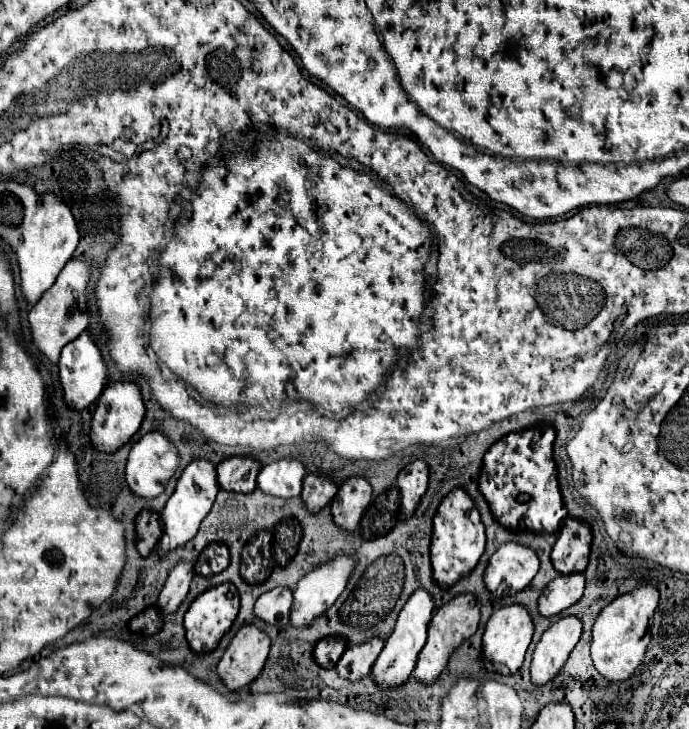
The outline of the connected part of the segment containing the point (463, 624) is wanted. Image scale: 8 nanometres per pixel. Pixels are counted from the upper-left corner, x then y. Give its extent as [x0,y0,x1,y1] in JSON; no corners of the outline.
[412,595,480,685]

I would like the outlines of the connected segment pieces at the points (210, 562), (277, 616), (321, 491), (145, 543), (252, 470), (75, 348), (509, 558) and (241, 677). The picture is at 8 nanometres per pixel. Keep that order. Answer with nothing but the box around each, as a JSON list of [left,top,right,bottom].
[[194,543,230,577],[254,587,292,627],[300,475,338,515],[136,511,160,557],[216,457,260,493],[60,333,106,409],[484,543,538,599],[218,625,270,691]]

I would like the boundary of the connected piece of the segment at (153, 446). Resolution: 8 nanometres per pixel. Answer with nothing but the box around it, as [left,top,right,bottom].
[126,431,178,497]

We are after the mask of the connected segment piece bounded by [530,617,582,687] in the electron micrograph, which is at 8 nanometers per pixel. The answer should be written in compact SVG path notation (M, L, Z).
M564 617L546 629L532 657L530 679L534 687L546 685L560 673L580 635L582 623L578 623L578 619L574 617Z

